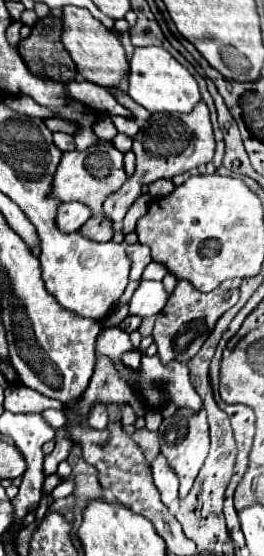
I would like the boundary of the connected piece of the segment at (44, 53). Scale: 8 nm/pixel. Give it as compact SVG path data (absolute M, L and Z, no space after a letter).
M40 19L30 37L22 39L18 45L20 57L26 61L30 71L46 75L50 79L68 83L76 77L76 67L60 41L60 19Z

